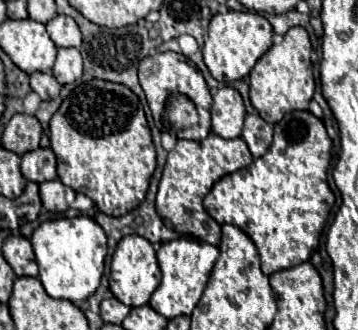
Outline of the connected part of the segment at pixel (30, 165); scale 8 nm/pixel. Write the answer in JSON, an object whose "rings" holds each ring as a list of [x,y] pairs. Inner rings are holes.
{"rings":[[[37,148],[33,152],[23,154],[21,160],[21,174],[25,180],[31,182],[47,182],[47,180],[55,180],[57,178],[57,162],[55,162],[55,154],[51,148]]]}

